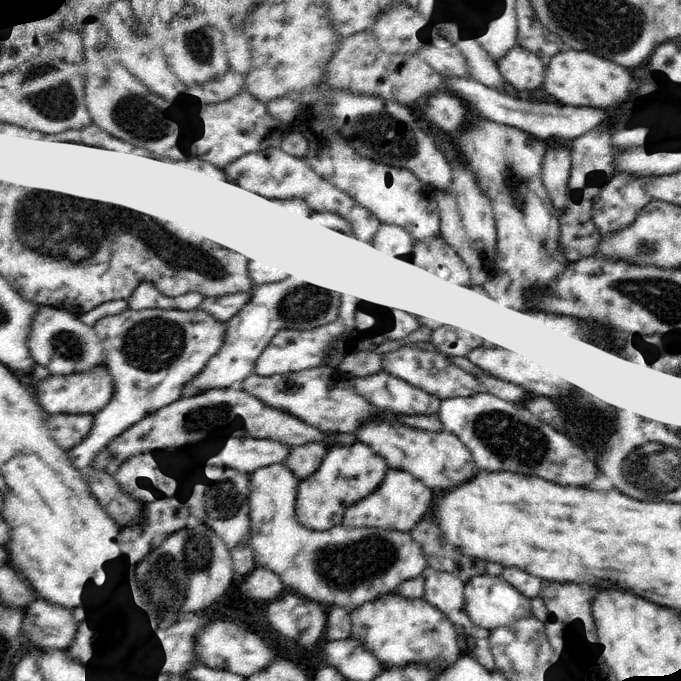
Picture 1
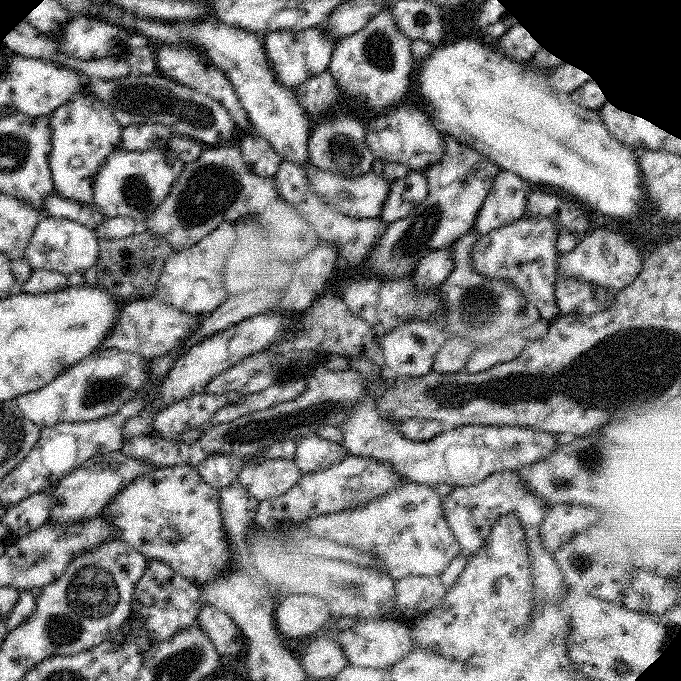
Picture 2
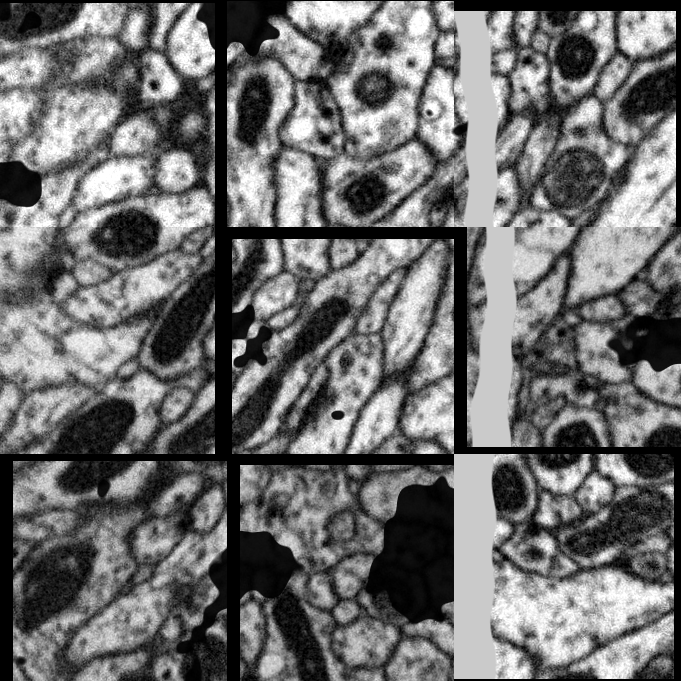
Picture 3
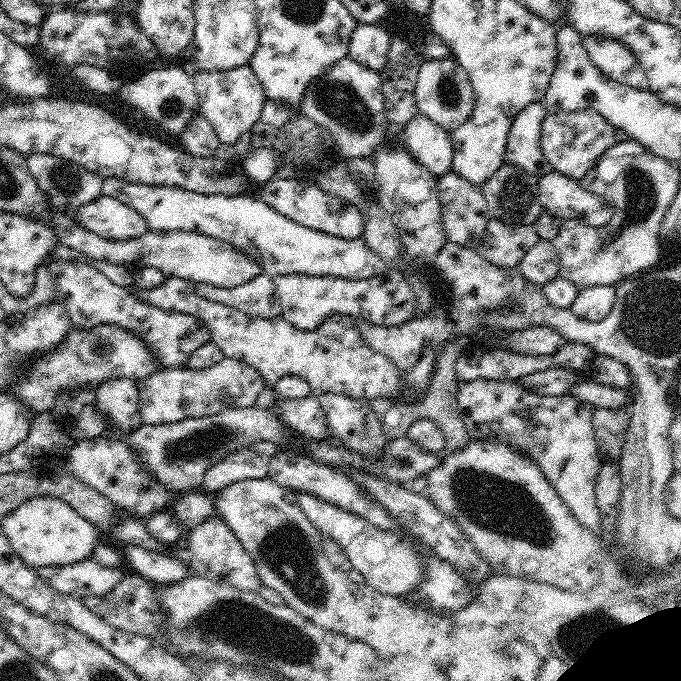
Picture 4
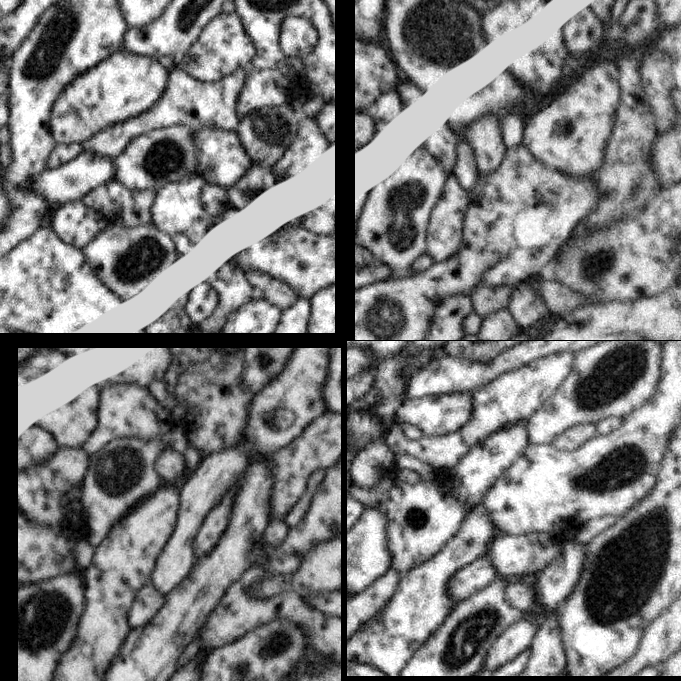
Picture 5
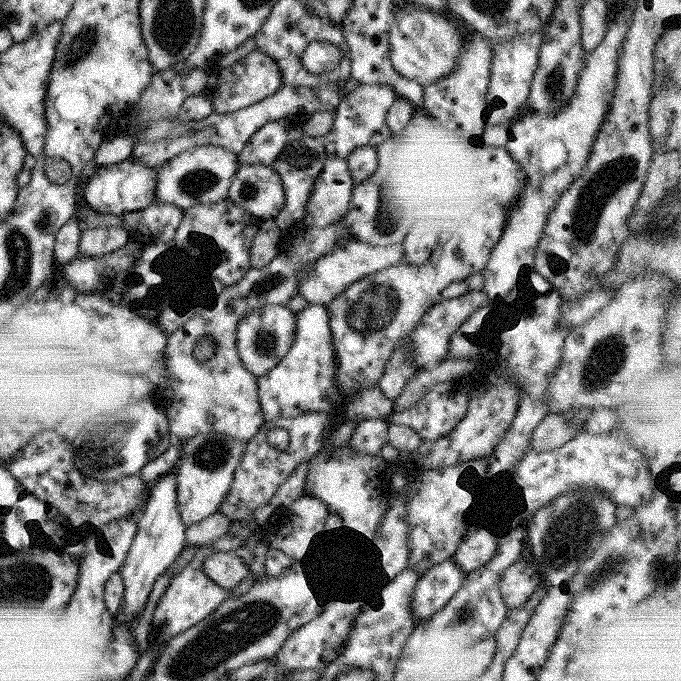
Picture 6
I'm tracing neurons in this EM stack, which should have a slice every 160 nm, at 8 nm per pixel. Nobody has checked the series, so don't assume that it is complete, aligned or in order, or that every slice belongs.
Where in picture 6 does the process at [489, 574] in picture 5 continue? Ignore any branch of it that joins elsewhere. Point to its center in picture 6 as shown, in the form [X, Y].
[439, 585]

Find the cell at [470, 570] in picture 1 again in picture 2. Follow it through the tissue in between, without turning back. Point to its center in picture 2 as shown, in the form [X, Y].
[124, 258]

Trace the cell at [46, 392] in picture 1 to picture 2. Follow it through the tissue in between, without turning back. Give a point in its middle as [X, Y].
[523, 256]

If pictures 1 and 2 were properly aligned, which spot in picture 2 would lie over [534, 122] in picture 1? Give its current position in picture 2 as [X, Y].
[242, 642]

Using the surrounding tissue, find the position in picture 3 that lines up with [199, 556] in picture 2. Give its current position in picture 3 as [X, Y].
[306, 175]

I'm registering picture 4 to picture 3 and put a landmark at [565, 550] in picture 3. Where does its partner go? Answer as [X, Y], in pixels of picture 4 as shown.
[428, 50]

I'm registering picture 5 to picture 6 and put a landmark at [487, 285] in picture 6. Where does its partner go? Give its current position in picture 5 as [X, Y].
[510, 297]

